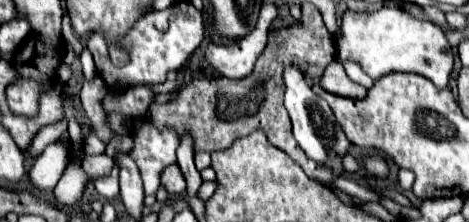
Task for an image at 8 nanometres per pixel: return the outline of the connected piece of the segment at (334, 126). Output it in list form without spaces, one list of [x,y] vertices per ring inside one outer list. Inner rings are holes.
[[[286,66],[284,68],[284,106],[290,114],[292,120],[292,132],[296,142],[300,144],[300,148],[316,162],[320,164],[330,164],[330,168],[336,168],[334,172],[340,176],[342,174],[342,156],[348,152],[350,142],[346,140],[346,134],[342,132],[340,124],[334,120],[334,114],[330,110],[330,106],[326,104],[326,100],[322,100],[318,94],[312,92],[310,84],[306,82],[304,74],[300,72],[300,68],[296,66]]]

